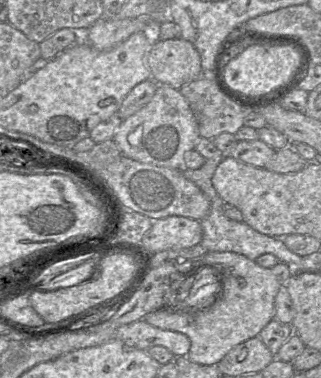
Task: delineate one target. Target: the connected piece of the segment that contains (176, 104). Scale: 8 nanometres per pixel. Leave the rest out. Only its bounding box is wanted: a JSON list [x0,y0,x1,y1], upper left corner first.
[113,85,200,170]

